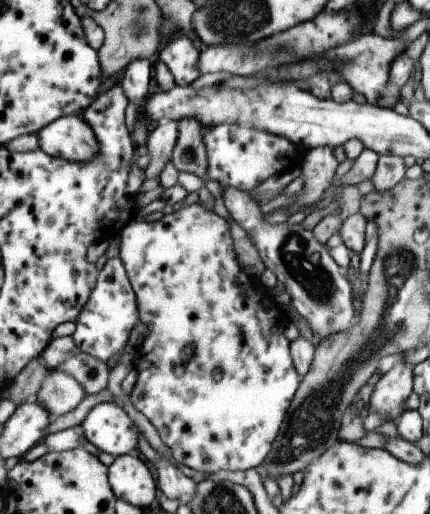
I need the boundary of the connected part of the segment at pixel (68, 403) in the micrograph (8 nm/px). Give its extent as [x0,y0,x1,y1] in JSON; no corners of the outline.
[26,368,84,420]

